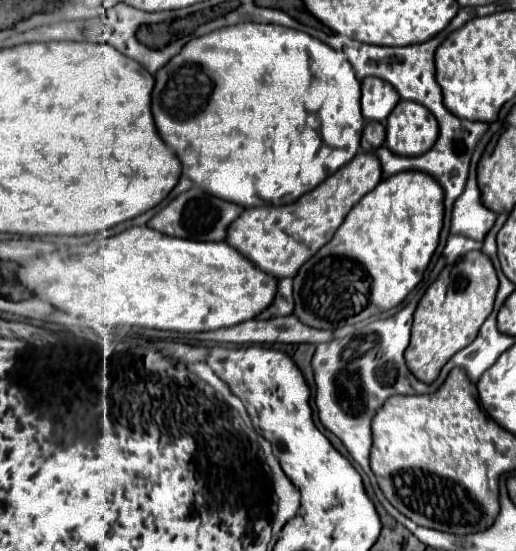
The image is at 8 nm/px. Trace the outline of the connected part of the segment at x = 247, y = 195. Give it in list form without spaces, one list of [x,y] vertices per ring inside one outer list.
[[[238,23],[238,25],[222,27],[208,35],[188,41],[184,49],[156,73],[156,85],[152,91],[152,115],[154,115],[160,137],[178,155],[182,163],[182,175],[192,179],[196,185],[200,185],[210,195],[216,195],[224,201],[230,201],[242,207],[288,205],[296,201],[300,195],[312,191],[328,175],[336,173],[336,169],[346,165],[358,153],[360,135],[364,129],[364,117],[360,113],[360,81],[356,79],[352,65],[344,59],[344,55],[334,51],[326,43],[310,37],[304,31],[288,29],[282,25],[262,25],[262,23]]]

